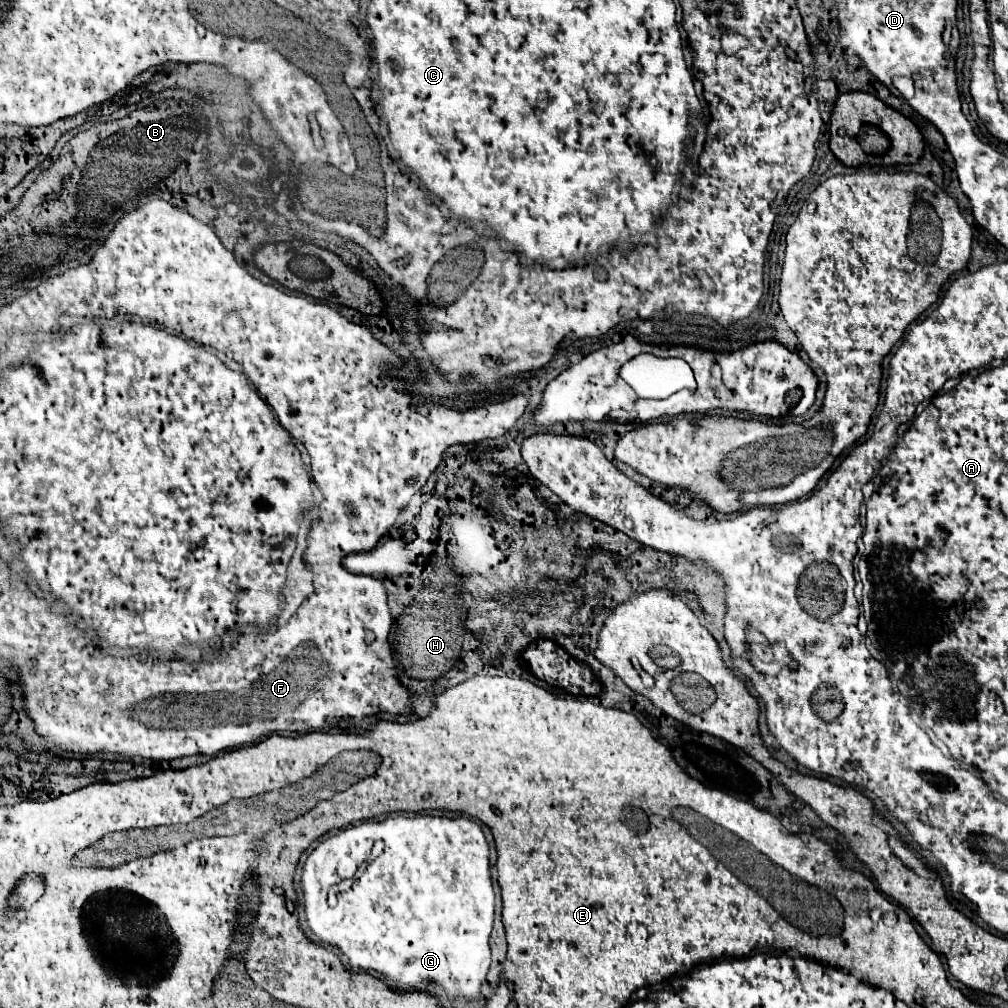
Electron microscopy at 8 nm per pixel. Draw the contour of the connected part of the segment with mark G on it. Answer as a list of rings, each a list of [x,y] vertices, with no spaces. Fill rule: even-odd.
[[[394,815],[386,821],[364,821],[360,825],[352,825],[336,835],[324,837],[318,847],[310,853],[304,873],[302,873],[302,889],[306,899],[306,917],[308,925],[314,931],[314,935],[338,947],[342,955],[346,955],[350,967],[358,971],[376,971],[378,975],[396,979],[398,983],[410,985],[418,989],[424,989],[428,983],[438,983],[446,989],[448,995],[462,995],[466,999],[476,999],[480,995],[480,985],[486,979],[488,967],[490,967],[490,931],[492,931],[492,919],[494,919],[494,887],[490,879],[490,865],[488,865],[488,843],[480,829],[480,825],[466,817],[430,817],[430,815],[414,815],[414,817],[402,817]]]

